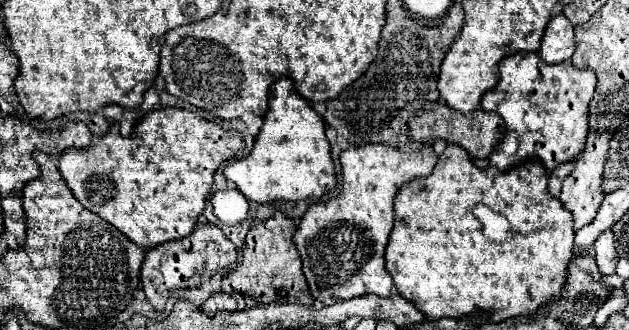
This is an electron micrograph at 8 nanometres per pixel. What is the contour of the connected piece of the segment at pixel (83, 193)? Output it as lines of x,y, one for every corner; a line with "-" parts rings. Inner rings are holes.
160,108
160,110
152,110
150,114
146,114
146,116
138,122
138,126
134,128
134,132
132,132
130,138
122,138
122,136
120,136
120,130
118,130
118,124
112,124
110,130
108,130
108,134
102,136
100,140
96,140
96,144
94,144
92,148
86,148
84,152
74,150
74,148
72,148
72,150
64,150
64,154
58,158
58,170
60,170
62,178
66,180
68,188
72,190
72,194
80,200
80,204
82,204
84,208
88,208
90,212
98,214
102,220
110,222
110,224
112,224
114,228
118,228
124,236
128,236
136,246
140,246
140,248
144,248
144,250
150,250
150,248
160,246
160,244
164,244
164,242
180,240
180,238
184,238
184,236
188,236
188,234
196,228
198,216
202,214
204,204
206,204
206,198
208,198
208,194
210,194
210,190
212,190
214,172
218,170
218,166
220,166
222,162
226,162
226,160
236,158
238,154
242,154
242,150
244,150
244,138
242,138
236,130
224,130
224,128
220,128
218,124
212,124
212,122
208,122
208,120
202,120
202,118
198,118
194,112
188,112
188,110
180,110
180,108

